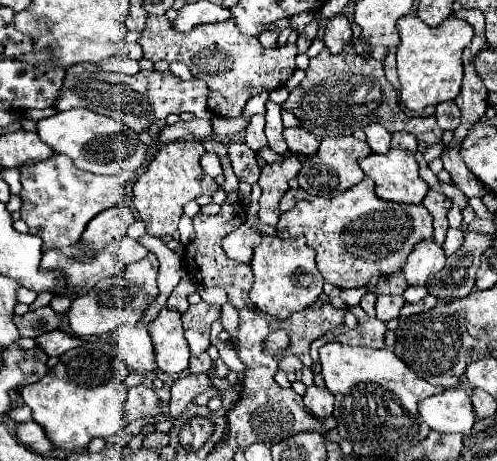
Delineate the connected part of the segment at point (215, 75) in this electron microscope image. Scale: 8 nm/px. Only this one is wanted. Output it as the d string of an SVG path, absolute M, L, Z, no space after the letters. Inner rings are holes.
M149 16L145 22L145 30L141 32L139 44L143 48L143 58L151 62L179 60L187 64L193 76L205 80L211 90L209 110L226 118L243 114L245 102L257 92L271 92L285 86L289 76L297 70L295 44L287 44L283 48L265 48L255 36L241 34L233 18L217 24L201 24L191 32L181 34L169 24L167 18Z

